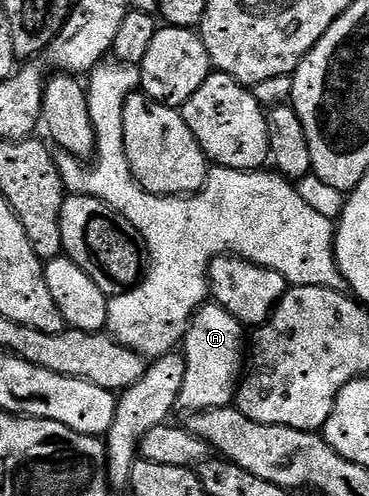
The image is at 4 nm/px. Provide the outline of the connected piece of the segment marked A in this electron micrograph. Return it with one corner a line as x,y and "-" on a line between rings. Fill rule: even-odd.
207,303
194,314
184,338
184,387
180,387
177,408
185,411
233,406
244,373
244,326
223,305

